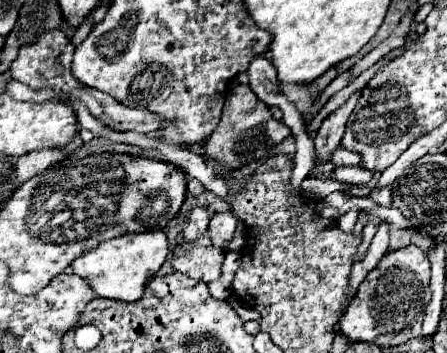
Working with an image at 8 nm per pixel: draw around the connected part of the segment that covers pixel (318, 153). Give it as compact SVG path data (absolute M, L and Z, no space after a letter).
M353 95L345 105L341 105L337 111L333 111L327 117L327 121L323 121L323 125L321 125L321 129L317 131L317 137L315 137L315 157L317 157L317 165L315 167L325 165L331 159L333 151L339 147L341 137L345 133L347 117L355 109L357 99L359 99L359 95Z

